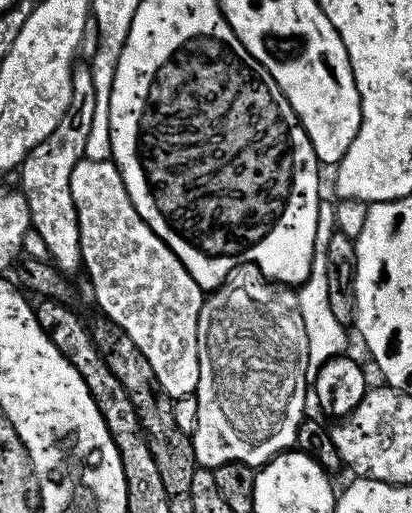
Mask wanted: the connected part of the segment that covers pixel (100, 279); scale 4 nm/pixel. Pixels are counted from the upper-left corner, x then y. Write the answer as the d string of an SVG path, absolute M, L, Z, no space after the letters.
M82 158L76 163L71 192L79 218L83 267L91 278L98 310L129 333L133 345L153 367L165 394L173 400L194 395L199 380L197 321L205 298L203 288L193 281L173 249L145 225L110 158Z

